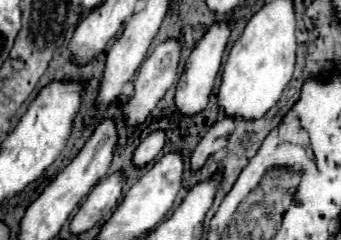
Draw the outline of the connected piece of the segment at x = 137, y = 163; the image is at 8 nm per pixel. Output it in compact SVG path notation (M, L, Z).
M162 131L150 133L150 135L138 145L138 149L136 149L134 155L132 155L134 167L136 167L136 169L146 167L150 161L154 161L154 157L162 151L162 147L164 147L164 133L162 133Z

